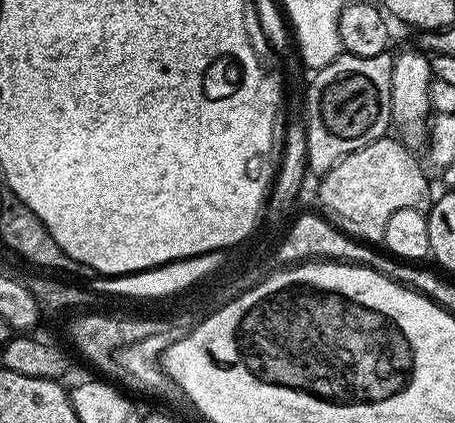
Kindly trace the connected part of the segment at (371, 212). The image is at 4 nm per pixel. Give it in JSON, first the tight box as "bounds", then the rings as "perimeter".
{"bounds":[318,136,434,244],"perimeter":[[[392,136],[378,138],[350,152],[325,172],[318,184],[320,202],[329,210],[327,213],[347,233],[368,244],[383,243],[386,223],[394,212],[402,208],[427,211],[434,198],[423,168],[412,159],[407,148],[395,142]]]}

